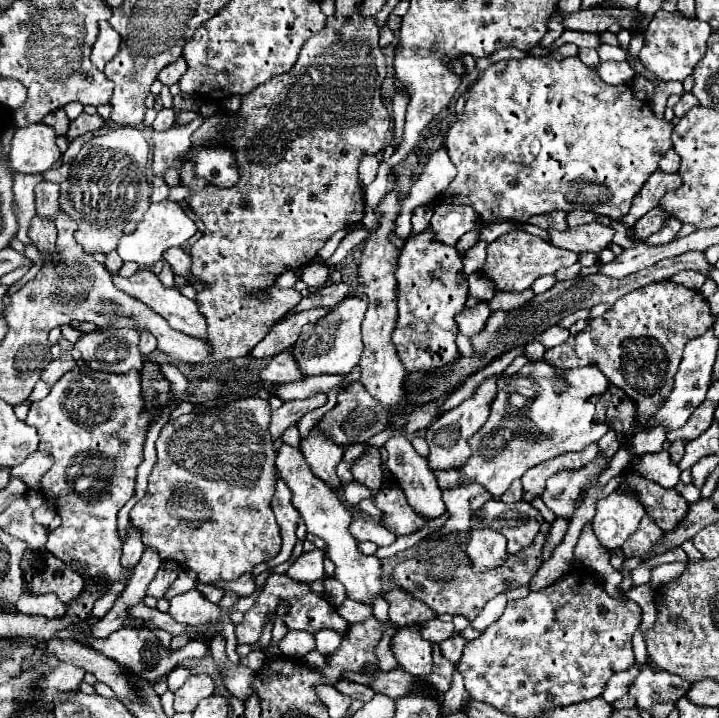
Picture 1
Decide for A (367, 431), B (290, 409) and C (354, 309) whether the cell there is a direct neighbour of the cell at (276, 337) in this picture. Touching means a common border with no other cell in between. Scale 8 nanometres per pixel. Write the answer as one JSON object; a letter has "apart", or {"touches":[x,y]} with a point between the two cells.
{"A":"apart","B":"apart","C":{"touches":[308,323]}}

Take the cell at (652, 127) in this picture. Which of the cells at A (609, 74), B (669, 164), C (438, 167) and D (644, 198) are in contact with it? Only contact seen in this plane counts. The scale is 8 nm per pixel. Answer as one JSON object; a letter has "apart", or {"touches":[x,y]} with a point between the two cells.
{"A":{"touches":[608,83]},"B":{"touches":[663,156]},"C":{"touches":[455,174]},"D":{"touches":[637,193]}}

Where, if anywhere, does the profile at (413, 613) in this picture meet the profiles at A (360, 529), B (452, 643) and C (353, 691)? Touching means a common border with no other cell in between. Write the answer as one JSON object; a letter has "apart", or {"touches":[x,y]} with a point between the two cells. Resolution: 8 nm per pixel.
{"A":"apart","B":"apart","C":"apart"}

